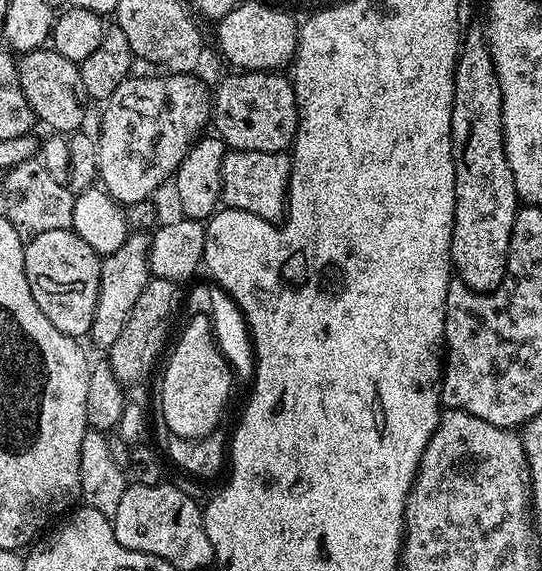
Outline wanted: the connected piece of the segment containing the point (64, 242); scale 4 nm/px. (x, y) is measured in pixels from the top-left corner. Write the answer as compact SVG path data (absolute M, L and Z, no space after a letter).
M70 228L41 232L40 236L25 243L25 248L24 272L32 300L40 304L40 312L44 312L60 332L79 340L85 339L96 312L102 258Z

